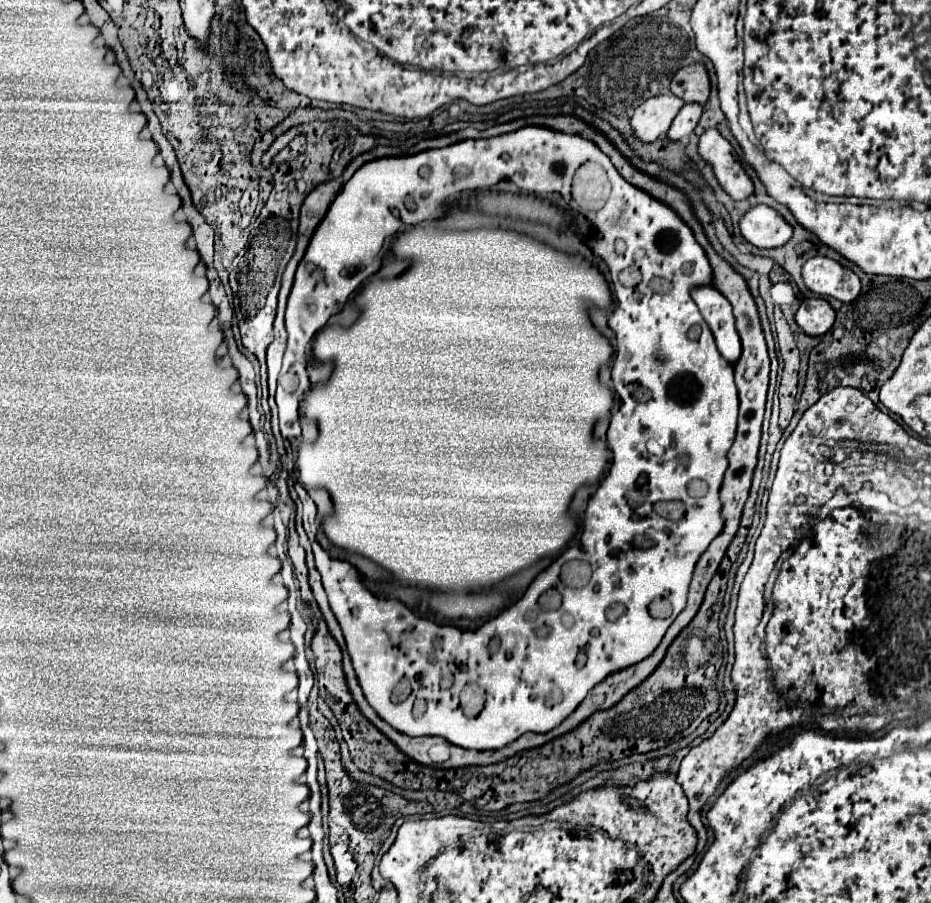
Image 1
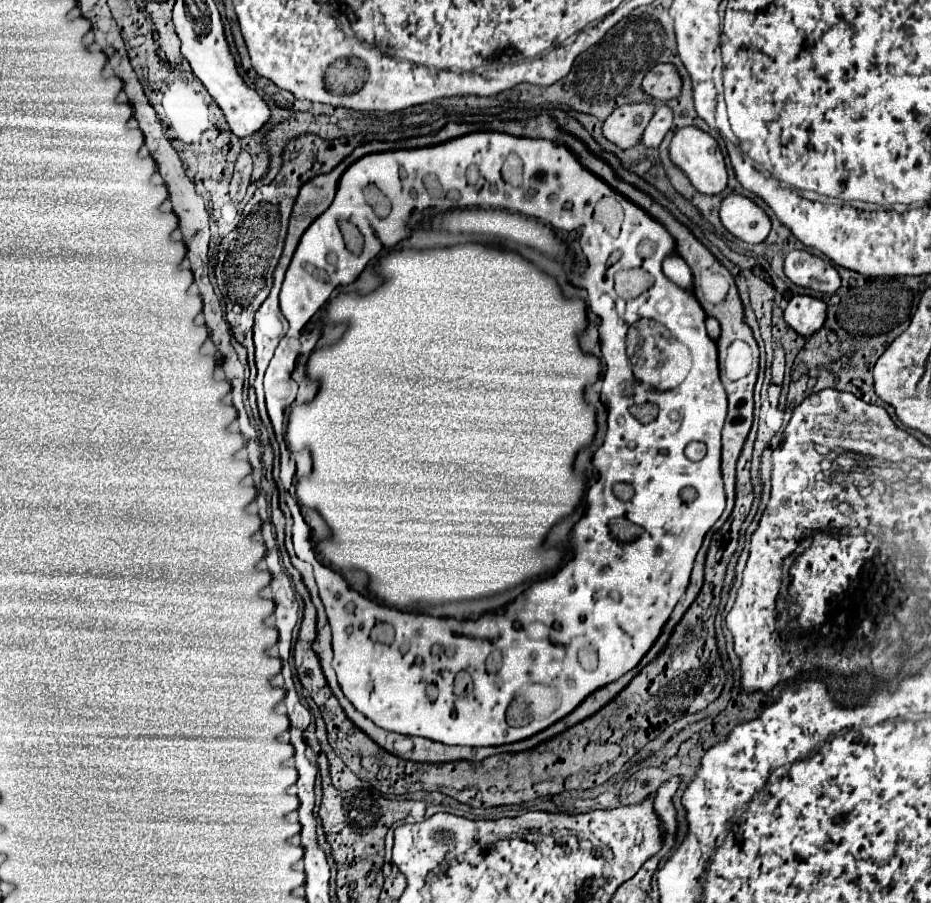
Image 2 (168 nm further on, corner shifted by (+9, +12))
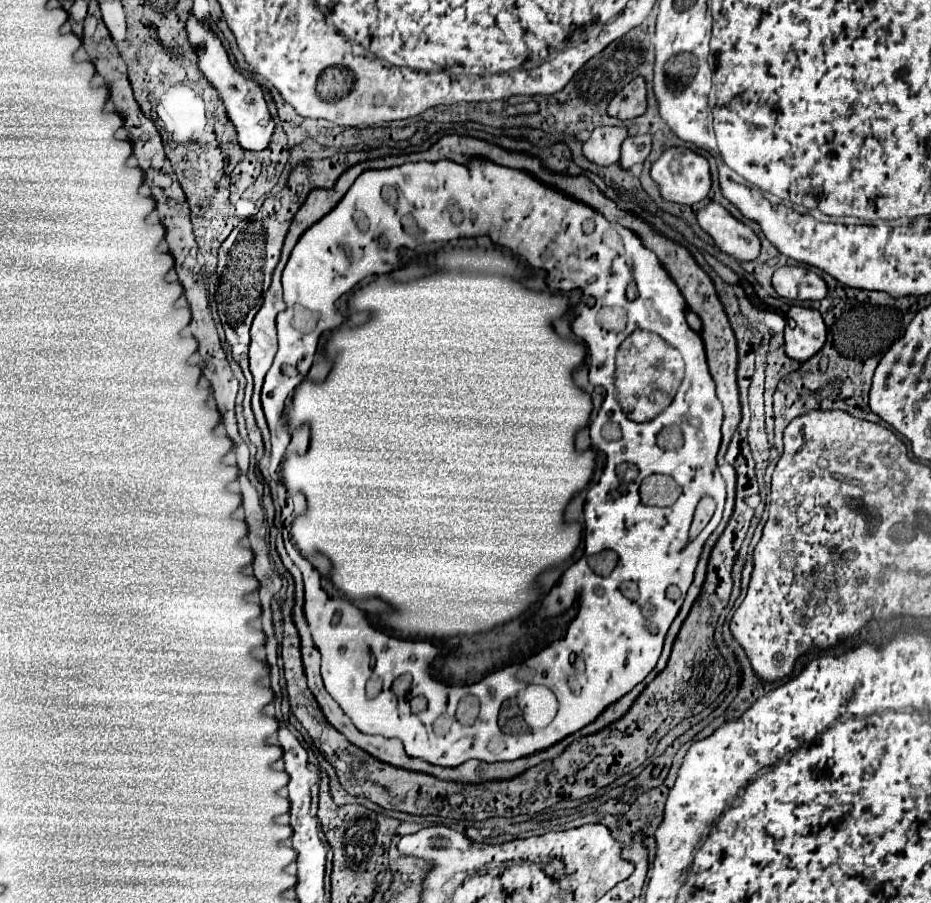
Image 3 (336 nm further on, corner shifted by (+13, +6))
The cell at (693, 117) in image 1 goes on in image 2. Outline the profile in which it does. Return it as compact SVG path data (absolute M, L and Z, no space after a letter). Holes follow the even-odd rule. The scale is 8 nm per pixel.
M662 105L660 109L656 109L654 117L646 125L646 129L642 133L642 145L648 149L658 147L670 127L672 127L672 111L666 105Z

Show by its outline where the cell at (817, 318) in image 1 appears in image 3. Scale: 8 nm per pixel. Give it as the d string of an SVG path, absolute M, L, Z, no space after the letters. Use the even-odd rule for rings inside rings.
M798 305L790 307L786 313L784 339L786 355L800 363L818 353L826 341L826 325L820 311Z

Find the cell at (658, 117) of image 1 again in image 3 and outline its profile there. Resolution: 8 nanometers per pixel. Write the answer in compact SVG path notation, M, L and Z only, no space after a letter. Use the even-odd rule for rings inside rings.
M600 125L592 131L590 139L584 143L584 157L598 163L598 165L610 165L620 159L620 147L622 141L628 137L626 127L610 127Z

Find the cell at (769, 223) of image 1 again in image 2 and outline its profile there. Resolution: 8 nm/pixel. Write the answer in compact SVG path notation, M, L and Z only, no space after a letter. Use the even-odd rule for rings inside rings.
M742 195L724 197L718 215L722 225L744 243L758 245L770 233L768 215L748 197Z

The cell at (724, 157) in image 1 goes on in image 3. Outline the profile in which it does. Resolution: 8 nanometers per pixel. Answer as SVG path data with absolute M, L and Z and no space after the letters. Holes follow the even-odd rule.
M668 147L662 153L662 157L652 165L650 175L660 185L664 199L674 201L674 203L682 203L682 205L694 205L694 203L706 199L710 193L710 187L712 187L708 159L688 147Z

